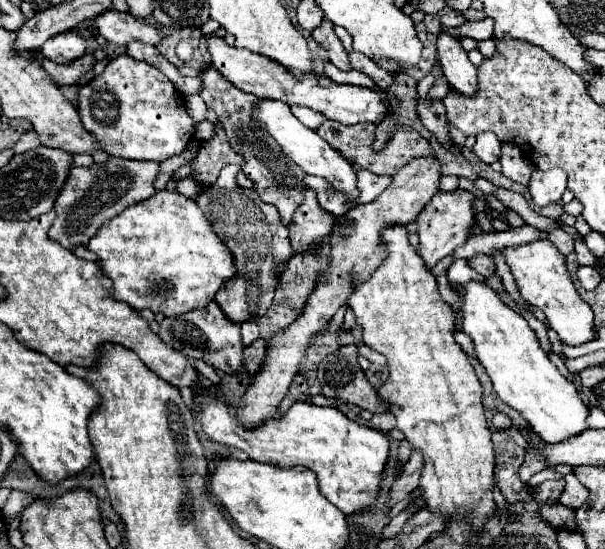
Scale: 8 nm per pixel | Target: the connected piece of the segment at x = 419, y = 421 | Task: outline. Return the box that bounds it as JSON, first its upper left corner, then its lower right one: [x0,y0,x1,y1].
[349,225,495,531]

